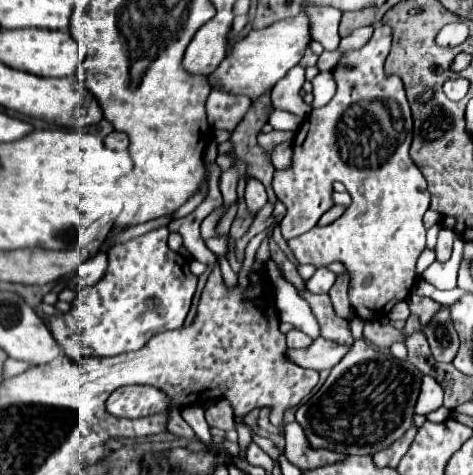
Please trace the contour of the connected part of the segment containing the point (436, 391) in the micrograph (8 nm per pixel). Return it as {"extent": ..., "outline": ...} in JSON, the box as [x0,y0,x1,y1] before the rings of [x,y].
{"extent":[417,377,443,415],"outline":[[[423,377],[419,401],[417,401],[417,415],[429,415],[431,411],[437,411],[443,405],[443,389],[433,381],[433,377]]]}

